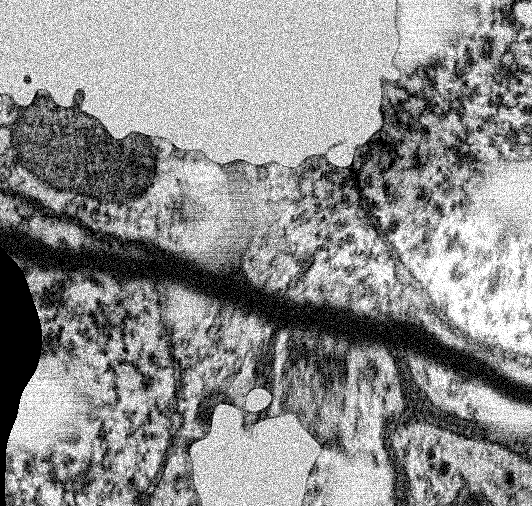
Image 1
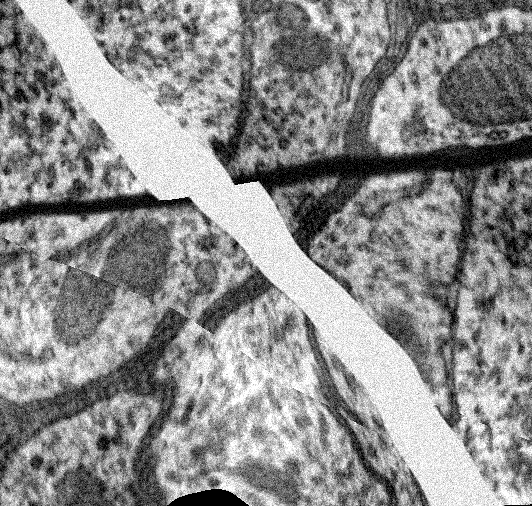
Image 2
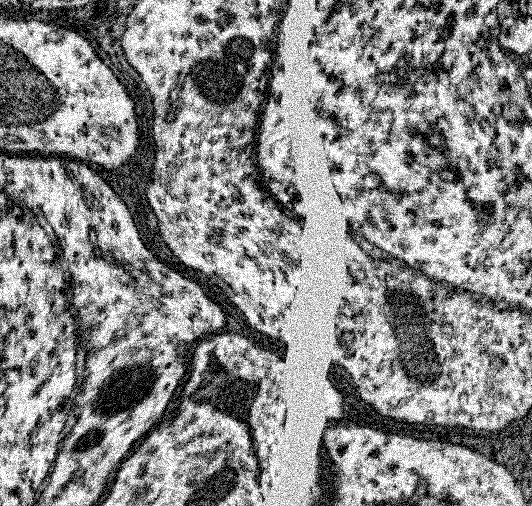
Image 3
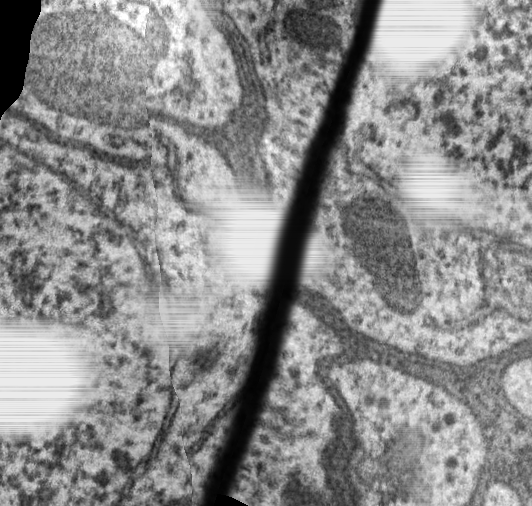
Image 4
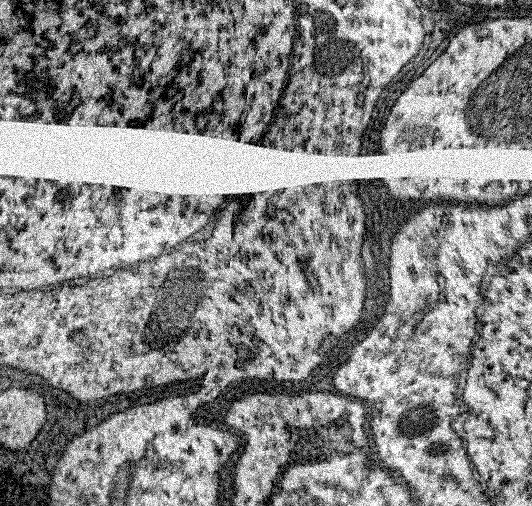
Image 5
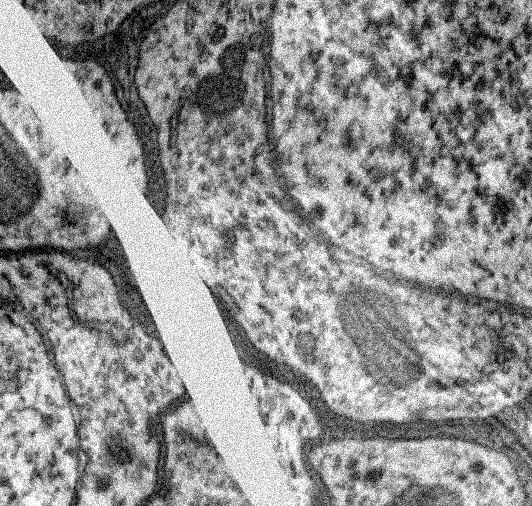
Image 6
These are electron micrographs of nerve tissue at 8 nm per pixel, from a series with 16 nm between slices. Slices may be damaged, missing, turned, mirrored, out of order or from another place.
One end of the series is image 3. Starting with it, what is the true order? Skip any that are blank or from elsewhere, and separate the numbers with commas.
3, 5, 1, 6, 2, 4

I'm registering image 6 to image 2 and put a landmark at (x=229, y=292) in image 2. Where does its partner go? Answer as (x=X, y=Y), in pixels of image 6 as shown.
(x=285, y=364)

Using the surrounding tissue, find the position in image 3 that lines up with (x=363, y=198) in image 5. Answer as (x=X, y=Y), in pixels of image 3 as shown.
(x=147, y=182)

